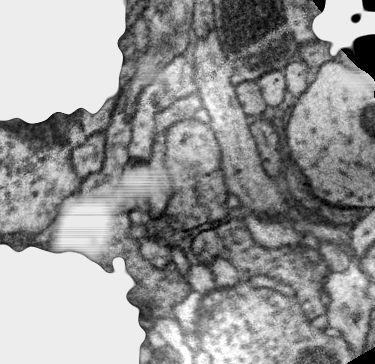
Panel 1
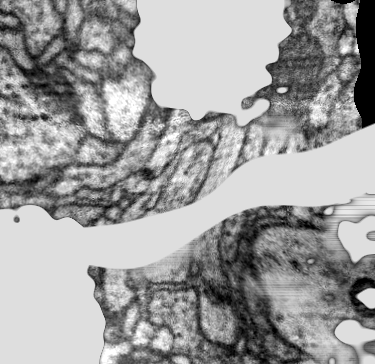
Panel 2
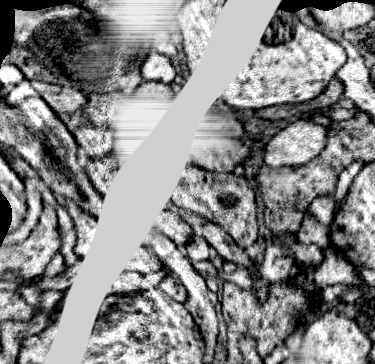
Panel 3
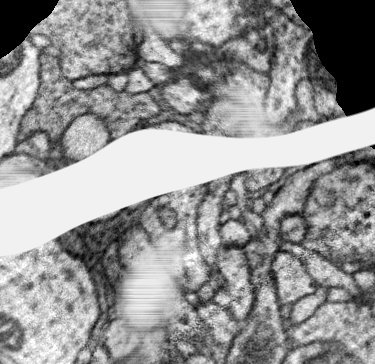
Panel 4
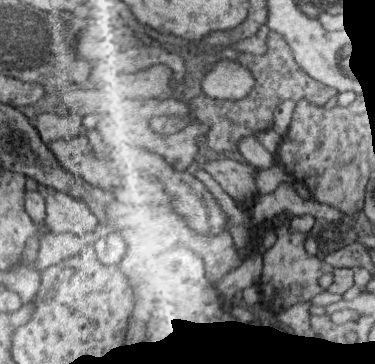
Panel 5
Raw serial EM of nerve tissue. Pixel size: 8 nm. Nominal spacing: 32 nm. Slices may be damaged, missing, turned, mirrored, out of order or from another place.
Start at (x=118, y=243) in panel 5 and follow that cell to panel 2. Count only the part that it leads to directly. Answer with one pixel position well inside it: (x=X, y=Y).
(x=100, y=153)

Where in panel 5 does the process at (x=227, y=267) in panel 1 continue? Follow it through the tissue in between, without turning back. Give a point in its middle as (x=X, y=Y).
(x=269, y=139)

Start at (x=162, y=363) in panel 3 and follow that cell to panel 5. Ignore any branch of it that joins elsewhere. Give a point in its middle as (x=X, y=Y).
(x=80, y=320)

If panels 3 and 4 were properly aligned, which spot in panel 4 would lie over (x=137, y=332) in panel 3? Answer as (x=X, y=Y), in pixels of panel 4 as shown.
(x=361, y=229)

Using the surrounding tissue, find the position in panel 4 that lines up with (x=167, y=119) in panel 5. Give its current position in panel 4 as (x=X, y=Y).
(x=162, y=220)

